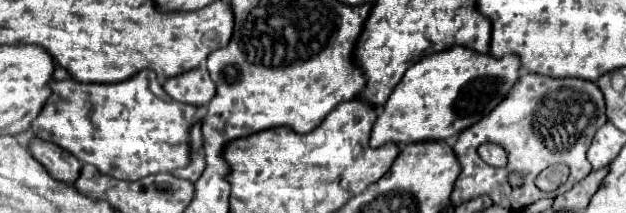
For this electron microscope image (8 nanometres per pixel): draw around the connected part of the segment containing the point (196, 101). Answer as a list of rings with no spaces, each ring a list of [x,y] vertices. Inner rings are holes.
[[[199,65],[195,71],[189,71],[187,75],[171,77],[169,83],[163,83],[163,89],[175,101],[189,103],[195,107],[207,105],[215,97],[215,83],[207,75],[205,65]]]

